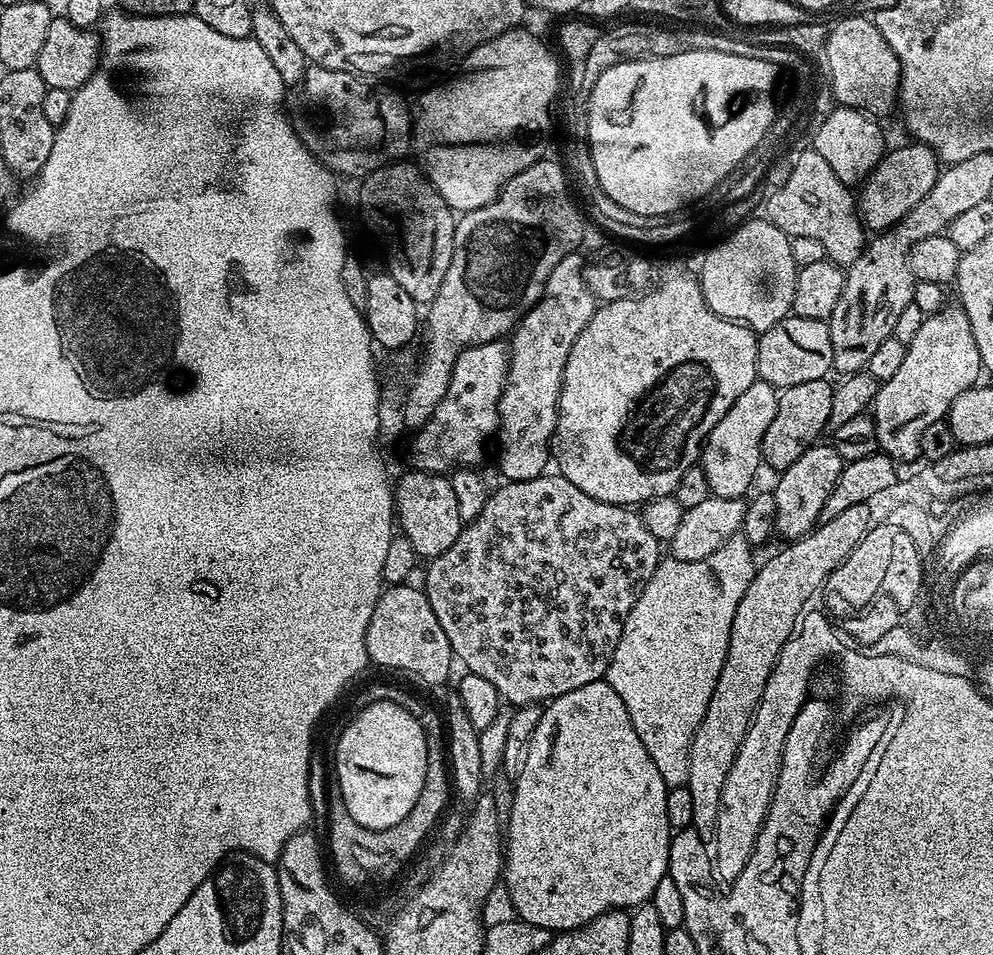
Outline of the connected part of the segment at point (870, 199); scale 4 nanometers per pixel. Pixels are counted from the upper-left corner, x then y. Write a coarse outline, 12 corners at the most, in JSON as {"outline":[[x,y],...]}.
{"outline":[[907,143],[859,185],[860,218],[879,234],[930,194],[942,165]]}

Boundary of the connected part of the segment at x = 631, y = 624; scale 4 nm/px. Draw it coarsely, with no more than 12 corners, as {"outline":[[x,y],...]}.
{"outline":[[737,534],[661,559],[606,682],[662,782],[690,746],[756,577]]}

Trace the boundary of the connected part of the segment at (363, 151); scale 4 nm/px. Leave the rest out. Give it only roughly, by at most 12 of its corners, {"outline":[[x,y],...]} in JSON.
{"outline":[[312,64],[292,129],[340,178],[410,148],[414,116],[392,92]]}

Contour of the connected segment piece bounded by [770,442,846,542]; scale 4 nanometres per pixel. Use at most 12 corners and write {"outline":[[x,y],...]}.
{"outline":[[817,442],[777,475],[774,532],[800,540],[820,523],[845,463]]}

